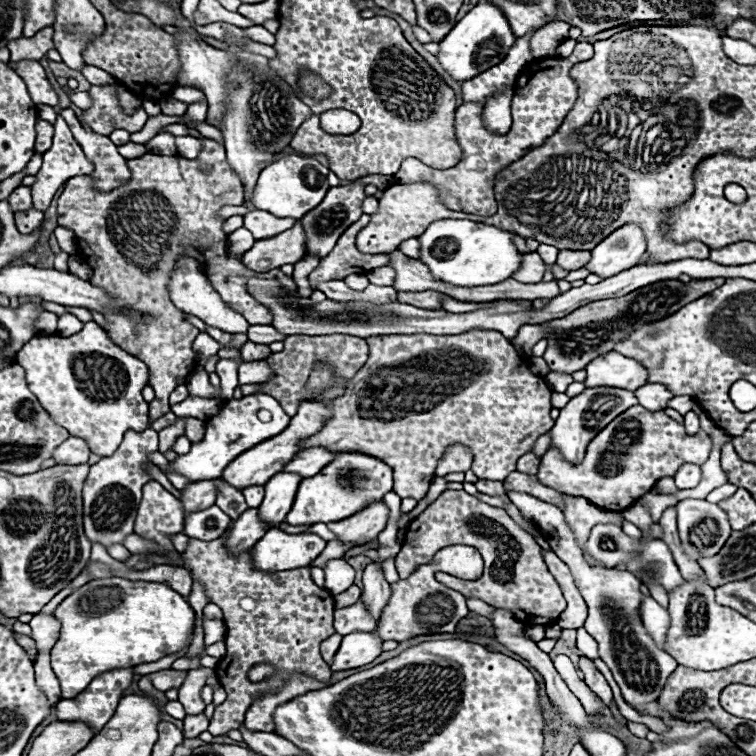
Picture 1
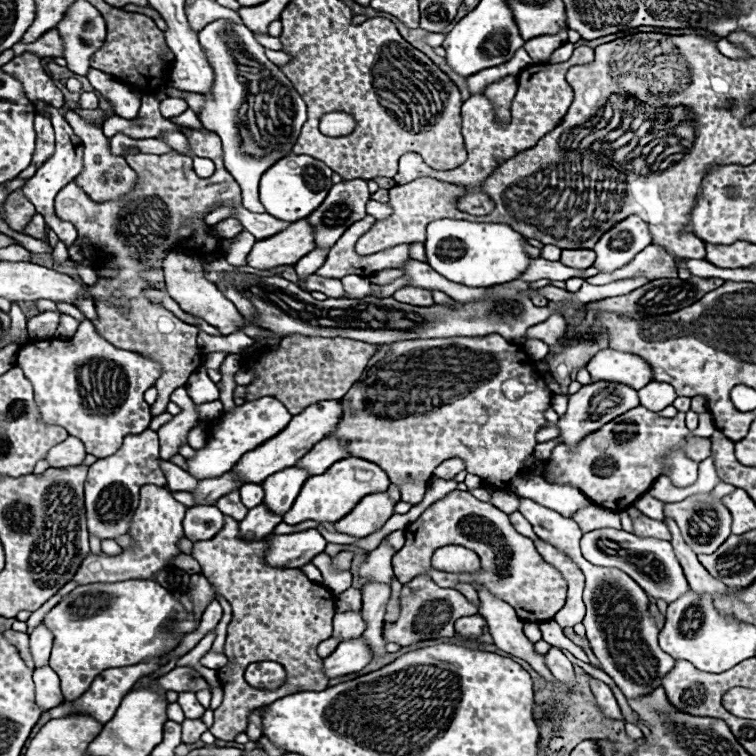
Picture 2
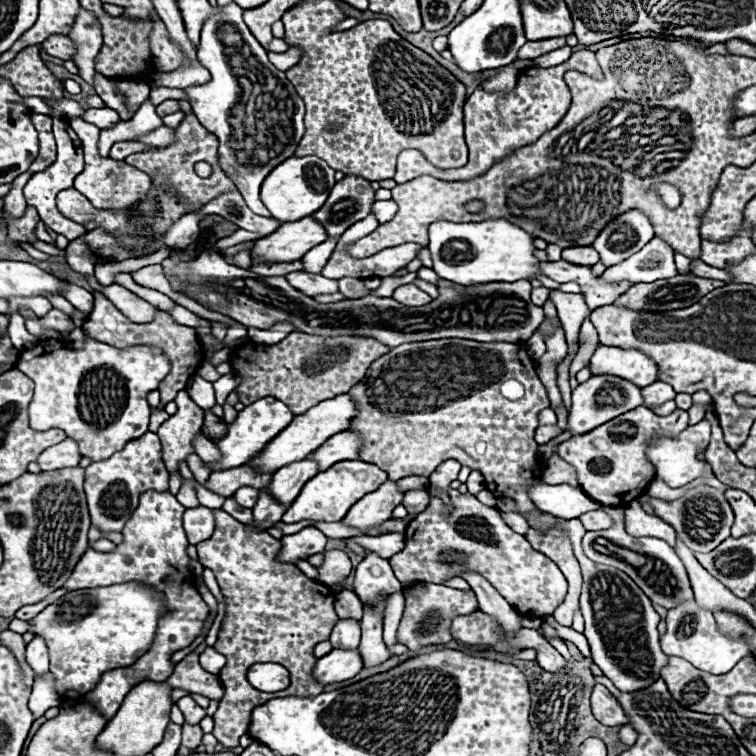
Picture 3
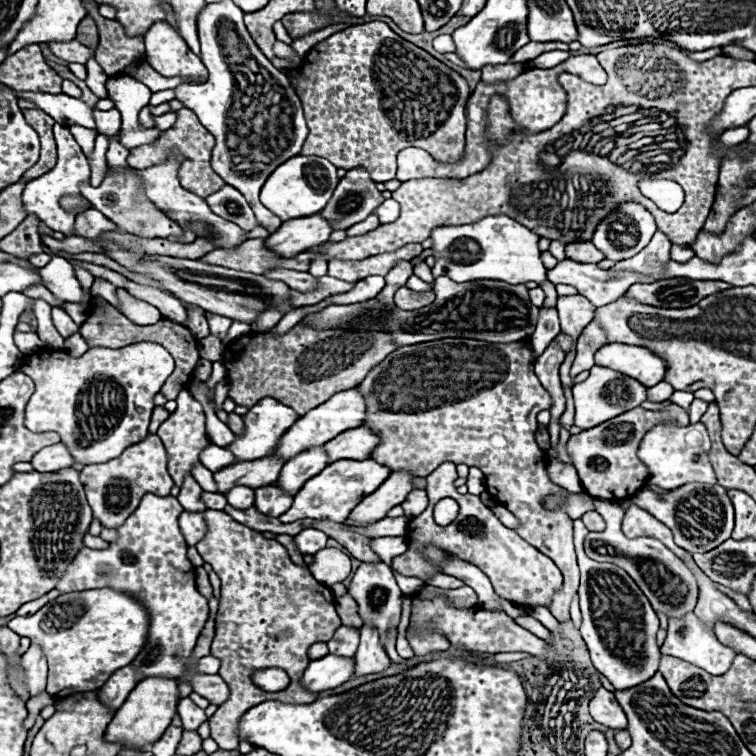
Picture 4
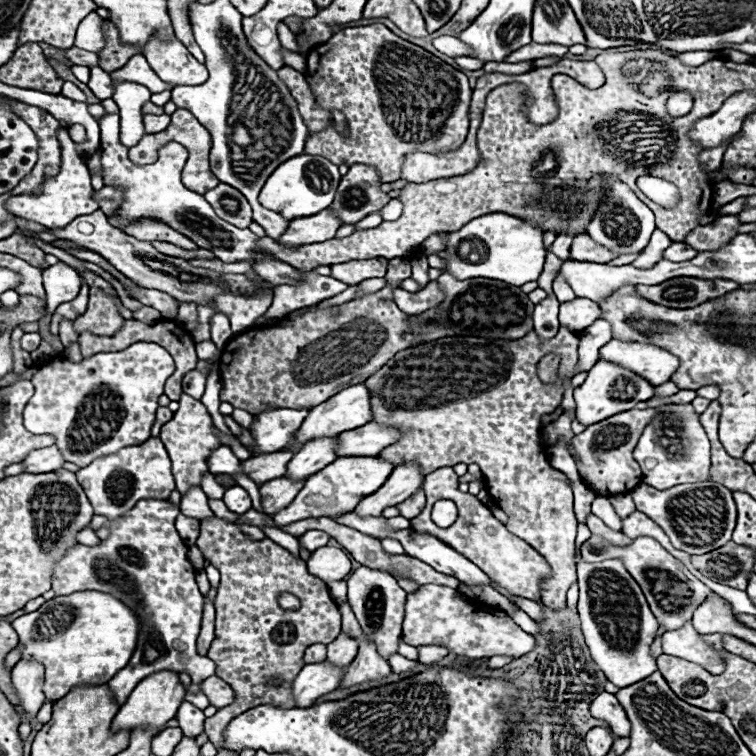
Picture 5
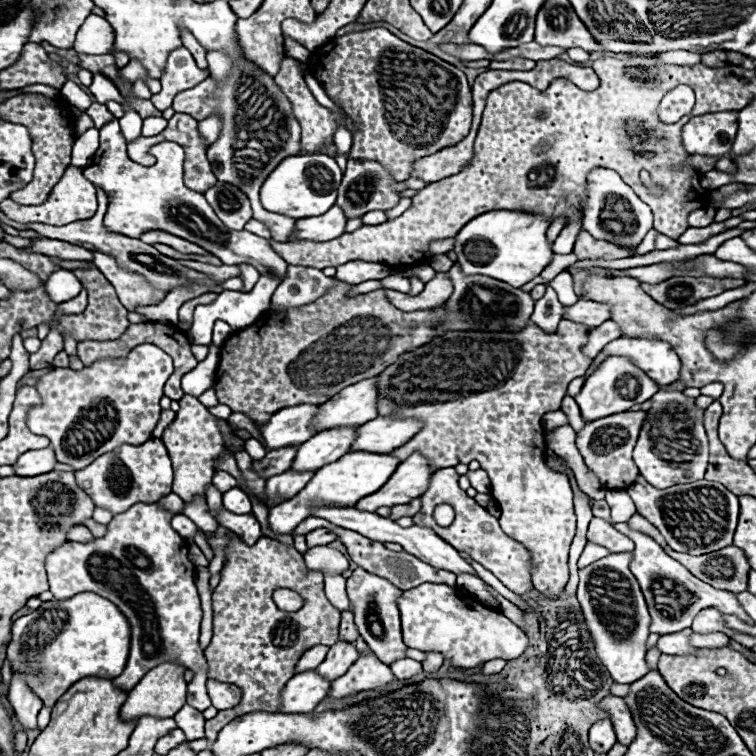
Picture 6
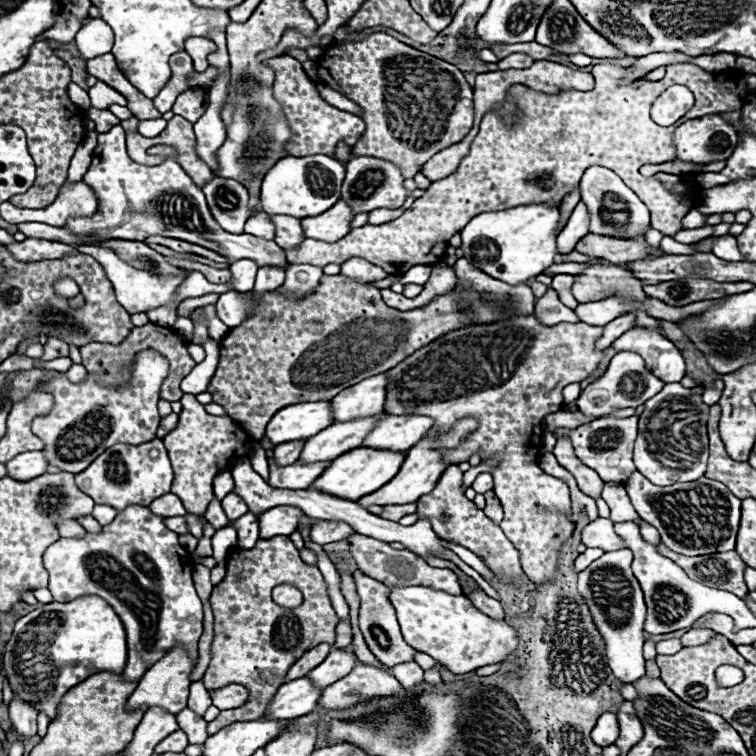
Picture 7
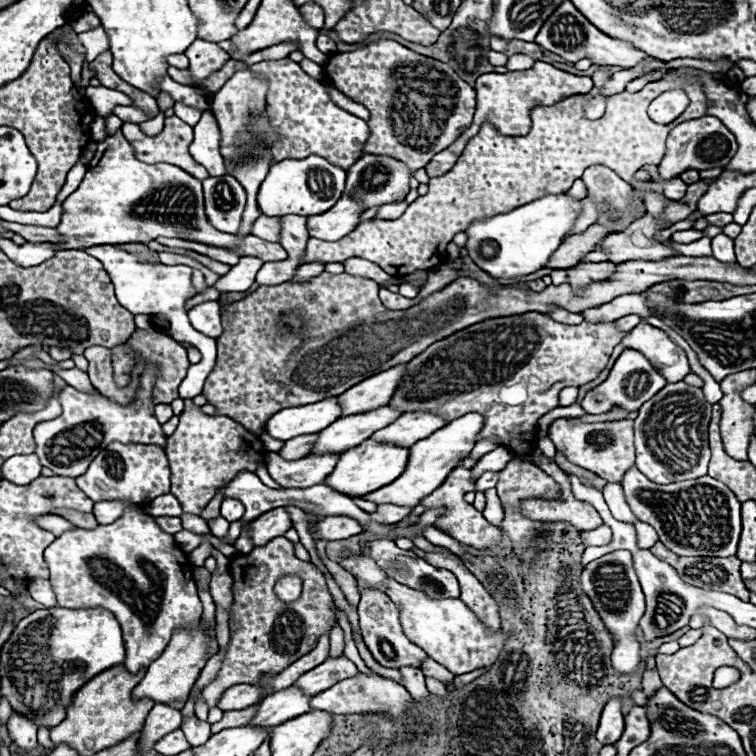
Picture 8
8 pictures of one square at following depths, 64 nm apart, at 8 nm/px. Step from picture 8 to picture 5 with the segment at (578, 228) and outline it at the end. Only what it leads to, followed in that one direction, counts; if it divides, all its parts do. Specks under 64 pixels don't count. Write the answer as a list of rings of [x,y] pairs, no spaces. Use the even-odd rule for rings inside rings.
[[[558,234],[558,238],[550,246],[550,252],[554,252],[558,258],[566,260],[570,256],[570,246],[572,246],[572,236],[570,234]]]

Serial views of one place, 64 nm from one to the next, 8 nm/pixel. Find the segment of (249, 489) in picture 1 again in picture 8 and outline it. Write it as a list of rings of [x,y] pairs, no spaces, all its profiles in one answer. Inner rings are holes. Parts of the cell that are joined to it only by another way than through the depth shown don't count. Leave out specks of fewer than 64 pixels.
[[[232,498],[222,500],[222,504],[220,504],[220,516],[222,516],[222,518],[226,518],[228,522],[236,522],[236,520],[242,518],[242,514],[244,514],[242,502],[232,500]]]

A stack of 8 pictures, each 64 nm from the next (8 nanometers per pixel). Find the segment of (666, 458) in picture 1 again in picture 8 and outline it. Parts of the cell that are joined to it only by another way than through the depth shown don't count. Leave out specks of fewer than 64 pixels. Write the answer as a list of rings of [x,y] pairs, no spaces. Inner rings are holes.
[[[560,418],[554,420],[548,436],[554,442],[556,450],[560,450],[568,462],[586,468],[600,478],[608,482],[620,482],[622,474],[634,464],[634,430],[632,430],[632,420],[620,420],[620,422],[578,422],[570,418]]]

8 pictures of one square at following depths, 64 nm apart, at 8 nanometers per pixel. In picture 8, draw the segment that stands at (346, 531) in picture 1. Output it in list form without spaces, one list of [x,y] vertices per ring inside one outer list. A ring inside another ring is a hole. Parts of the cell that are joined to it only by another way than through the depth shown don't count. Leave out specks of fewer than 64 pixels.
[[[470,412],[446,424],[444,428],[436,430],[432,436],[416,442],[410,448],[410,460],[408,460],[406,470],[394,482],[390,482],[390,486],[382,486],[382,490],[374,490],[374,494],[366,494],[366,500],[374,504],[396,504],[396,506],[410,506],[410,508],[418,506],[422,498],[426,498],[438,486],[442,486],[450,470],[460,466],[464,458],[470,456],[478,438],[478,430],[482,430],[482,418],[480,414]]]

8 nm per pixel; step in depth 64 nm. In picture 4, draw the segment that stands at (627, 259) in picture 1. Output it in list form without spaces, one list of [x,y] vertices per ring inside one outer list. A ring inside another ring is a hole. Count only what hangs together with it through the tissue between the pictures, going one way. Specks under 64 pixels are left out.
[[[622,202],[602,224],[596,226],[592,242],[608,260],[626,260],[638,254],[654,236],[656,226],[652,214],[638,202]]]

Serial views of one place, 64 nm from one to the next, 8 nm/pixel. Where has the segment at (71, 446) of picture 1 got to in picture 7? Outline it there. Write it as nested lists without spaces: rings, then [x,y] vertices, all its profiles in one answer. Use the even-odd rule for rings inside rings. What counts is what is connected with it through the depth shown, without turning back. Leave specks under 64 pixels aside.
[[[40,450],[18,454],[10,462],[6,462],[8,476],[18,478],[18,482],[28,482],[30,478],[38,478],[38,474],[44,474],[46,468],[48,468],[48,462],[44,460]]]

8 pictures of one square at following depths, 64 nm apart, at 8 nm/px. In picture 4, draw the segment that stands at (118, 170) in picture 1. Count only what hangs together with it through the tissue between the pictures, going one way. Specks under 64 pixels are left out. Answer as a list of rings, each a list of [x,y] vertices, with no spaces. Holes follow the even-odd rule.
[[[74,124],[74,126],[70,126],[70,132],[74,134],[74,138],[76,138],[76,142],[82,146],[82,150],[84,150],[84,154],[86,156],[90,156],[90,152],[92,152],[92,148],[94,148],[94,138],[96,138],[96,132],[92,132],[92,130],[88,130],[88,128],[84,128],[84,126],[78,126],[78,124]],[[106,172],[104,182],[94,188],[90,184],[82,186],[82,196],[94,204],[96,210],[100,210],[106,218],[110,218],[122,232],[140,236],[140,238],[170,238],[170,236],[182,236],[182,230],[166,218],[162,212],[158,212],[144,196],[142,196],[142,182],[138,176],[132,174],[120,174],[120,172]]]

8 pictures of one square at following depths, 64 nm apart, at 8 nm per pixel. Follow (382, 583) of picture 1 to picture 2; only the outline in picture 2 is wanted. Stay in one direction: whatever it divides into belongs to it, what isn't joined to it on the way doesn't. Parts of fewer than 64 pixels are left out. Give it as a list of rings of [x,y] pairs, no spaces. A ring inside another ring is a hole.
[[[368,584],[362,592],[362,618],[366,622],[366,630],[362,634],[364,642],[370,642],[370,650],[374,650],[374,658],[380,658],[386,654],[384,638],[382,638],[382,622],[384,622],[384,610],[386,602],[390,598],[390,588],[380,584]]]

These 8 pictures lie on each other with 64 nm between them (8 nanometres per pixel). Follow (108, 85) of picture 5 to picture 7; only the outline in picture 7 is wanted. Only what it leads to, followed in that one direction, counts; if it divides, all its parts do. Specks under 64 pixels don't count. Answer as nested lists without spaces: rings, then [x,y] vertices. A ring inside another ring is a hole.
[[[96,82],[92,88],[88,88],[88,94],[90,94],[92,106],[100,110],[108,110],[112,104],[124,104],[124,106],[128,104],[120,92],[106,86],[104,82]]]

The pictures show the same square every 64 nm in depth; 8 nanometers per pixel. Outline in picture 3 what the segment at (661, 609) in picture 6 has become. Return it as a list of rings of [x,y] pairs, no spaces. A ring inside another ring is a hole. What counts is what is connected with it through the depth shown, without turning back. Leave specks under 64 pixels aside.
[[[604,506],[604,510],[614,518],[614,526],[606,528],[606,530],[600,530],[600,532],[586,532],[584,538],[582,538],[582,548],[586,552],[586,556],[598,564],[610,564],[610,566],[616,566],[620,570],[624,570],[630,578],[634,578],[634,582],[642,588],[642,592],[658,606],[670,610],[674,606],[680,606],[682,602],[686,600],[692,600],[694,598],[694,592],[692,592],[692,586],[690,586],[690,580],[688,580],[688,574],[686,574],[686,568],[682,566],[682,560],[678,558],[678,554],[664,542],[664,540],[658,540],[658,538],[650,538],[650,536],[642,536],[642,538],[632,538],[626,534],[624,526],[622,526],[622,510],[624,508],[610,508],[610,506]],[[596,538],[606,538],[608,542],[620,546],[620,548],[626,548],[626,550],[632,550],[636,554],[642,554],[646,558],[646,562],[640,562],[640,566],[632,566],[624,560],[618,560],[614,556],[606,556],[606,554],[600,554],[594,550],[594,542]]]

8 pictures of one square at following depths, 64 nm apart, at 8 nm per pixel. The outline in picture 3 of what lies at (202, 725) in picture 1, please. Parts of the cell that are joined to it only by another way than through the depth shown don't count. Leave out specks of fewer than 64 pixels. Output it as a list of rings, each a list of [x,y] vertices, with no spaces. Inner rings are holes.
[[[184,724],[182,726],[182,746],[188,748],[188,750],[196,750],[200,746],[200,740],[202,740],[202,730],[200,726],[190,726],[190,724]]]

